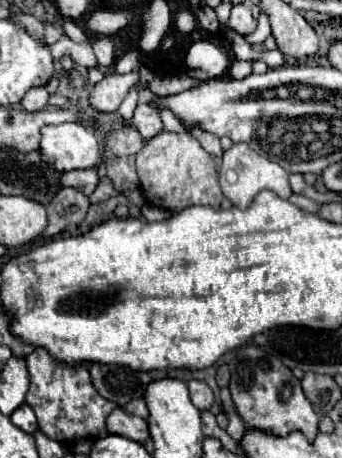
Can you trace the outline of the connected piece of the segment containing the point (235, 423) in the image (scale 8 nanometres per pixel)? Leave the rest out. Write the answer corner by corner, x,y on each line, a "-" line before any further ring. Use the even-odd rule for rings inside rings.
221,388
221,400
223,400
223,410
227,412
227,418
229,418
227,434
229,434
233,440
241,442
241,438
245,436
245,424
241,422
239,414
237,414
233,402
231,402
231,396
229,396
229,390
227,390
227,388

